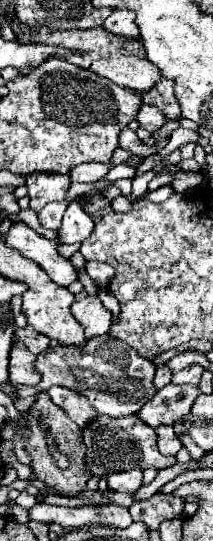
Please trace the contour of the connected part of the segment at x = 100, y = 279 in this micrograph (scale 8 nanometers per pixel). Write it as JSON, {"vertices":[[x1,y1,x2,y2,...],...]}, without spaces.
{"vertices":[[89,260,87,262,87,274,93,278,93,282,97,286,107,286,109,280,113,278,115,270,109,264,105,264,105,262,93,262,93,260]]}

